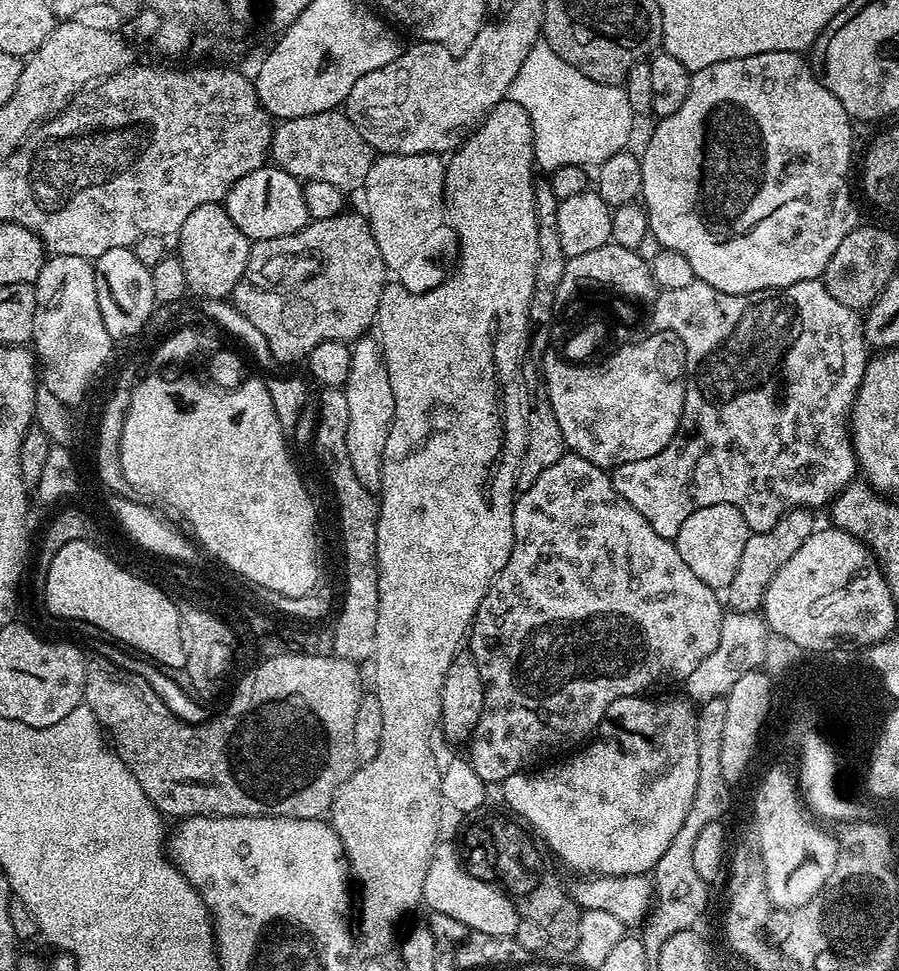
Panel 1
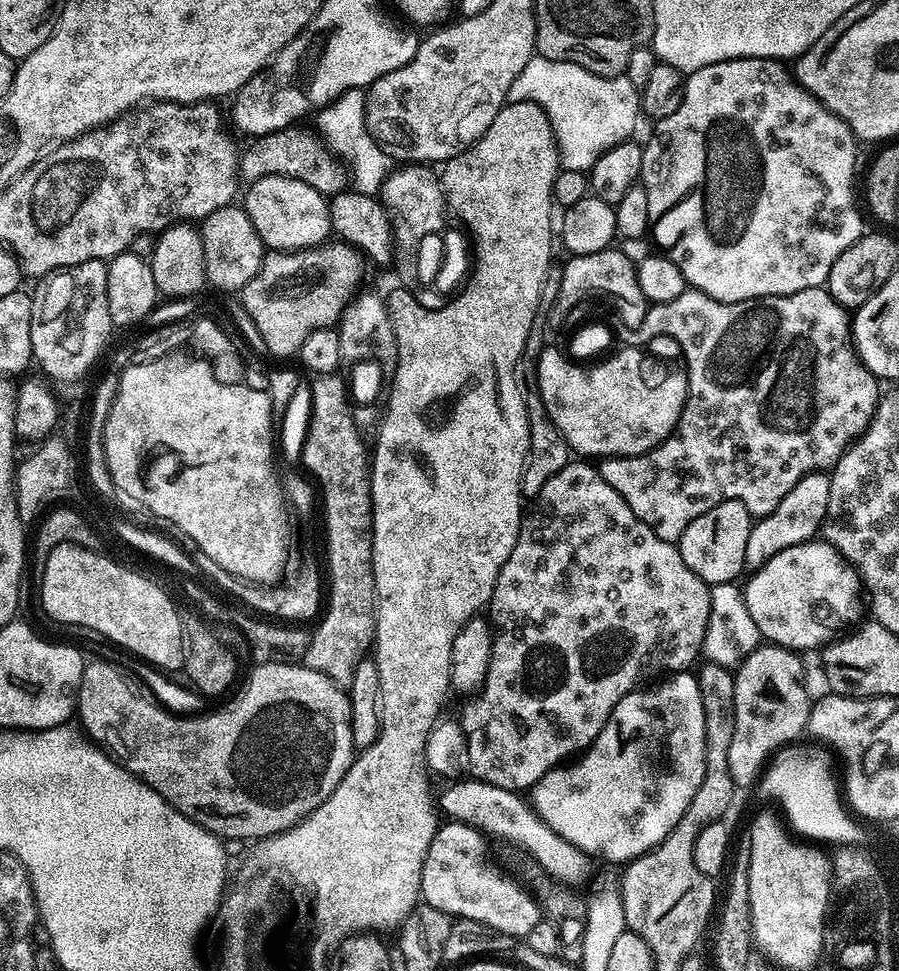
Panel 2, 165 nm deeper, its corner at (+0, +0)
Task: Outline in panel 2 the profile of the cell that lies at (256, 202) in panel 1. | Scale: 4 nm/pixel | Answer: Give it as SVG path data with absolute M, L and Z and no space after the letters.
M267 176L251 181L247 188L248 193L244 196L242 207L250 222L254 222L254 230L258 230L258 238L262 238L265 249L298 252L301 248L316 248L329 239L332 232L332 219L328 213L329 201L318 190L306 186L306 182L291 180L288 176Z

